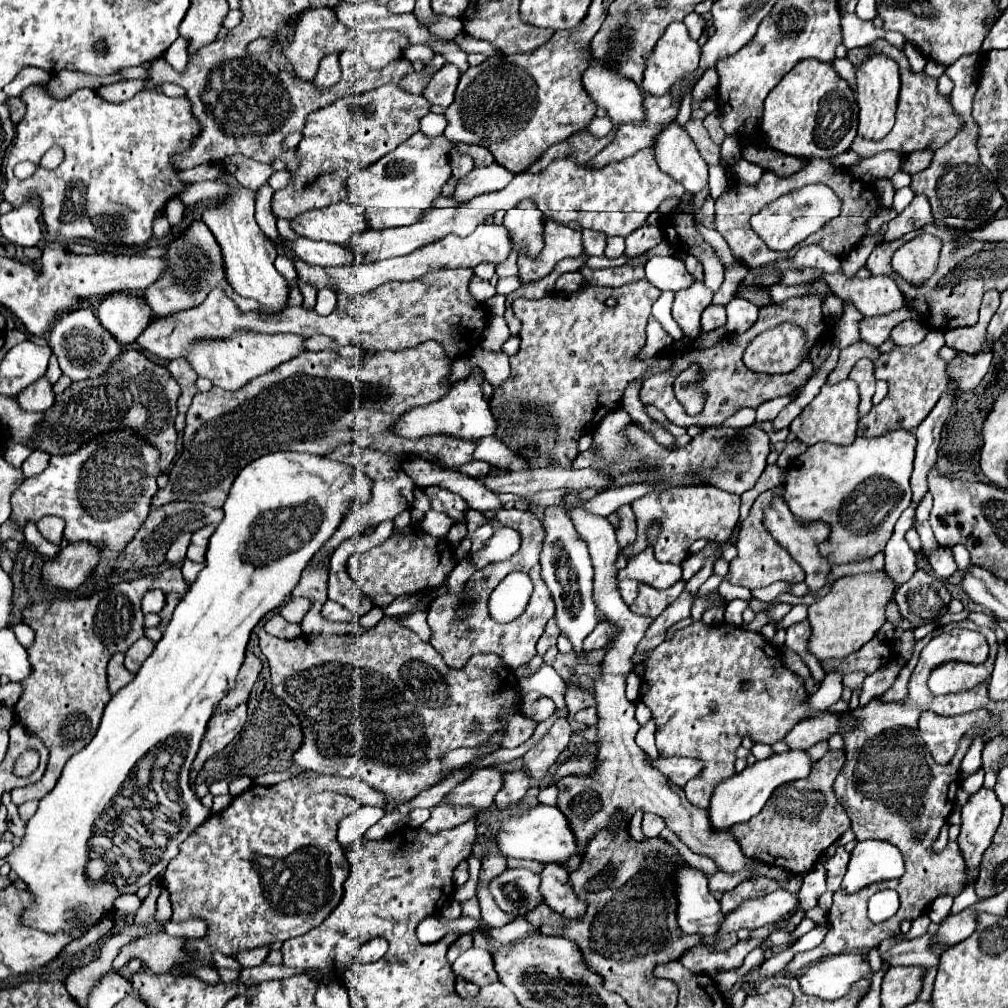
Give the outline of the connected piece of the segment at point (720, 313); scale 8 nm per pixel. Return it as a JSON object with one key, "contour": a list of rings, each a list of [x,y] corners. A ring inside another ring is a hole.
{"contour":[[[707,306],[703,310],[703,316],[701,316],[701,332],[711,332],[715,328],[721,328],[725,326],[725,308],[723,306]]]}

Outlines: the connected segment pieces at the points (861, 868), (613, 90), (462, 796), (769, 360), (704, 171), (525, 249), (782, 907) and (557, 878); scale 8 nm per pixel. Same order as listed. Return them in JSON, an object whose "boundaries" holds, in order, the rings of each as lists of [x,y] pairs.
{"boundaries":[[[[863,840],[857,842],[851,852],[847,874],[841,888],[857,892],[867,884],[887,878],[899,878],[905,874],[905,862],[897,846],[885,840]]],[[[589,58],[589,68],[583,72],[583,88],[595,100],[597,106],[609,112],[609,118],[617,124],[643,120],[643,96],[633,80],[595,64]]],[[[497,766],[477,770],[465,782],[461,782],[457,788],[453,788],[447,794],[447,798],[451,804],[471,804],[477,808],[489,808],[493,804],[497,790],[503,788],[505,774],[507,772]]],[[[781,324],[759,334],[745,350],[743,362],[753,372],[783,374],[791,372],[803,358],[805,334],[795,324]]],[[[675,122],[663,128],[653,148],[659,168],[681,182],[686,191],[695,195],[708,184],[708,165],[699,156],[691,136]]],[[[531,200],[519,202],[519,206],[507,210],[503,226],[511,234],[513,250],[519,256],[537,256],[543,250],[543,214]]],[[[779,888],[763,898],[749,900],[743,906],[739,906],[735,912],[725,916],[725,922],[721,926],[723,932],[737,932],[739,928],[761,928],[765,924],[779,922],[783,916],[791,914],[799,908],[797,892]]],[[[545,864],[545,868],[539,872],[541,884],[539,892],[545,896],[545,902],[551,910],[567,916],[567,918],[581,918],[585,914],[585,902],[579,902],[567,884],[567,870],[557,872],[559,868],[555,864]]]]}

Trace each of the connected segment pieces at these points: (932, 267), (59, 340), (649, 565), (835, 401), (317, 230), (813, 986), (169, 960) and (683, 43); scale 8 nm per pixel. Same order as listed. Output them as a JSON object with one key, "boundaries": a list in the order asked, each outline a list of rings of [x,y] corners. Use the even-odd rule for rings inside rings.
{"boundaries":[[[[921,234],[909,242],[905,242],[891,260],[891,266],[897,274],[901,274],[909,284],[921,286],[931,274],[935,274],[939,264],[939,252],[942,242],[931,234]]],[[[73,310],[69,314],[63,314],[63,318],[59,318],[49,332],[49,346],[59,358],[63,374],[67,374],[73,382],[95,378],[107,372],[109,362],[123,350],[117,340],[99,324],[97,316],[91,310]]],[[[647,548],[629,560],[627,568],[619,572],[619,578],[633,578],[653,588],[669,588],[679,582],[679,566],[657,562],[653,558],[653,550]]],[[[843,380],[837,384],[825,382],[819,390],[819,394],[803,408],[803,412],[791,422],[789,430],[807,446],[819,444],[819,442],[831,442],[831,444],[851,444],[855,440],[857,430],[857,404],[859,404],[859,388],[853,380]]],[[[337,202],[327,208],[309,210],[291,220],[291,226],[297,234],[311,240],[325,240],[331,244],[347,244],[357,232],[365,232],[367,218],[363,212],[347,202]]],[[[851,952],[813,964],[799,976],[799,982],[807,994],[819,996],[823,1000],[837,1000],[845,996],[859,978],[871,976],[873,968],[863,958],[863,954]]],[[[151,932],[121,948],[113,960],[113,970],[119,972],[119,968],[123,968],[131,958],[139,958],[145,966],[151,966],[151,970],[159,974],[169,972],[171,964],[183,960],[183,956],[187,954],[183,952],[183,942],[179,938],[173,938],[165,932]]],[[[675,22],[669,24],[663,38],[657,42],[651,58],[647,60],[647,68],[645,68],[645,76],[643,76],[643,88],[645,92],[653,94],[653,96],[663,96],[671,90],[671,86],[675,86],[675,82],[685,80],[691,72],[697,70],[699,66],[699,56],[701,56],[701,46],[697,40],[693,40],[685,28],[683,22]]]]}

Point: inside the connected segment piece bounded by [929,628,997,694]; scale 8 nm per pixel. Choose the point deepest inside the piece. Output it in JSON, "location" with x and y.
{"location":[950,677]}

